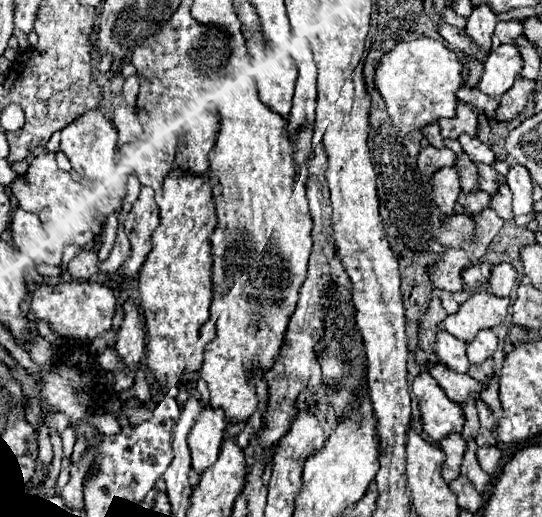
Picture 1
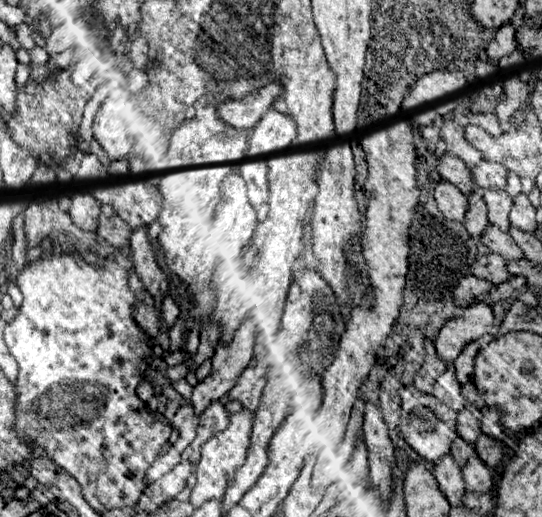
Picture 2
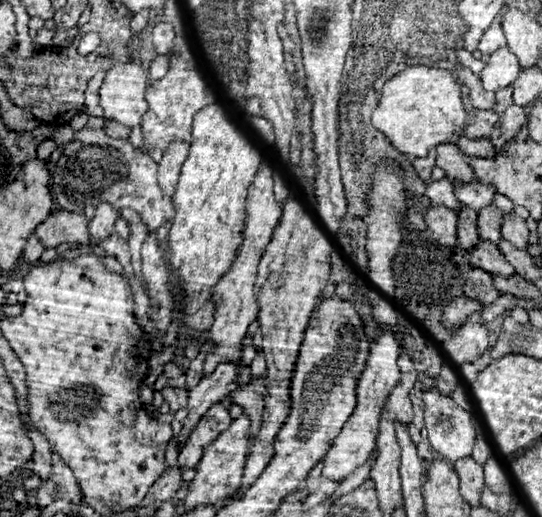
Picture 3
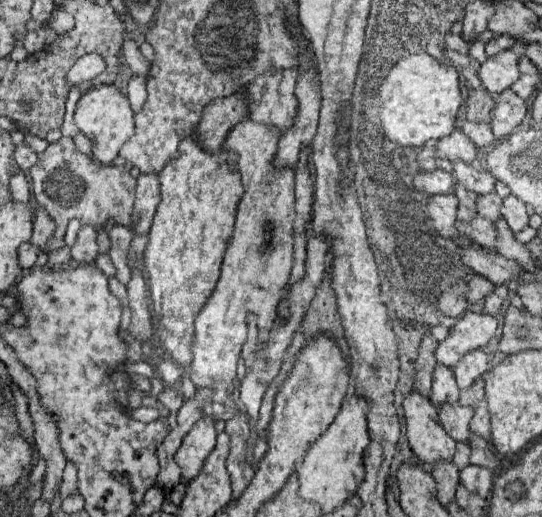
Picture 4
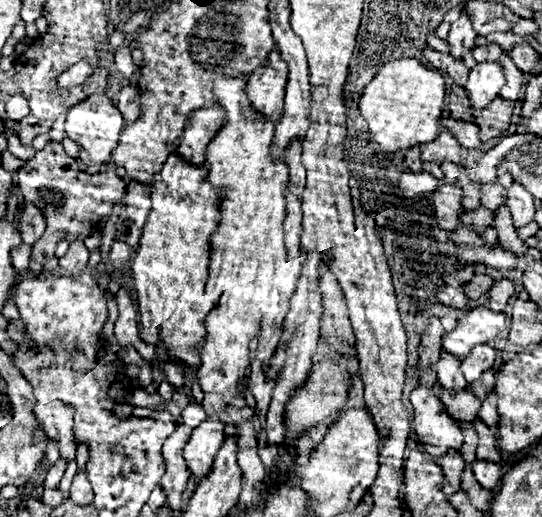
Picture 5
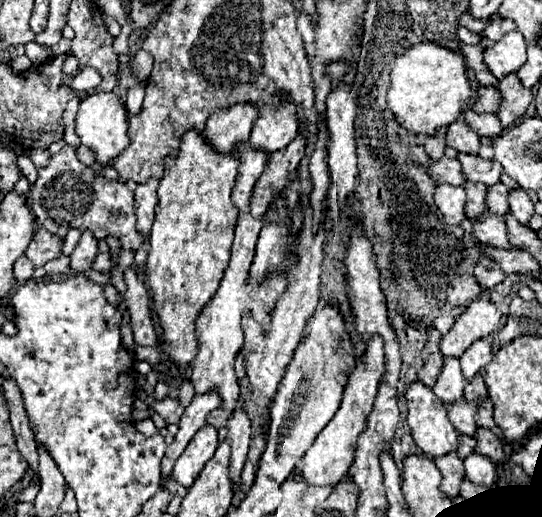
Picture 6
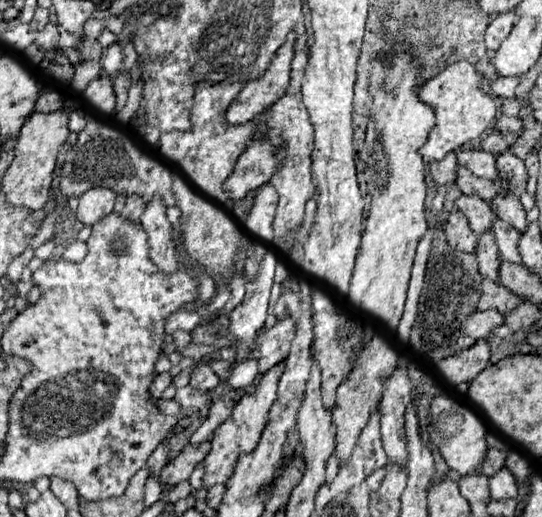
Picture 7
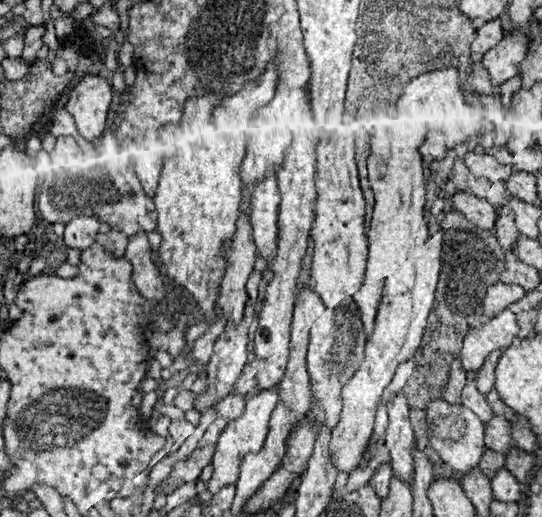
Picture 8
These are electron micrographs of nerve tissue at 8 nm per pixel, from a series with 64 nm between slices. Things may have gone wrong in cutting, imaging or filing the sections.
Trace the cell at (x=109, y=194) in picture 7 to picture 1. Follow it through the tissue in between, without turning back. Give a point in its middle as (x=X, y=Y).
(x=83, y=267)

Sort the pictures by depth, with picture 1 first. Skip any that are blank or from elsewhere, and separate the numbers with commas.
1, 5, 4, 6, 3, 2, 8, 7

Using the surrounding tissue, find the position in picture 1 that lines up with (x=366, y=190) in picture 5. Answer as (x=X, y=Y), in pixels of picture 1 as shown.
(x=389, y=170)

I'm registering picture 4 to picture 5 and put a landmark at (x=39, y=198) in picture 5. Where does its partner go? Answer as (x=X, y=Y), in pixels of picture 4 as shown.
(x=48, y=194)

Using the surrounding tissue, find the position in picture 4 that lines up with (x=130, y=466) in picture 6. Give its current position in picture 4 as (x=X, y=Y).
(x=132, y=453)

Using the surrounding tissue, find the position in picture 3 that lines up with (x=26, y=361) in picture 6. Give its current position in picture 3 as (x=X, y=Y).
(x=34, y=344)

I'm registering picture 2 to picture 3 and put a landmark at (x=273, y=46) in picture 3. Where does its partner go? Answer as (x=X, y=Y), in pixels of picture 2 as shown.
(x=293, y=38)

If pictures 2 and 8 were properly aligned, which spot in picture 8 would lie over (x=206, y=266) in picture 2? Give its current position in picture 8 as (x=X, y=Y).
(x=199, y=279)

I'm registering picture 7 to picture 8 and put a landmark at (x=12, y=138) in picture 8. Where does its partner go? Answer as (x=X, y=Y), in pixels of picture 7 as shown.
(x=43, y=109)

